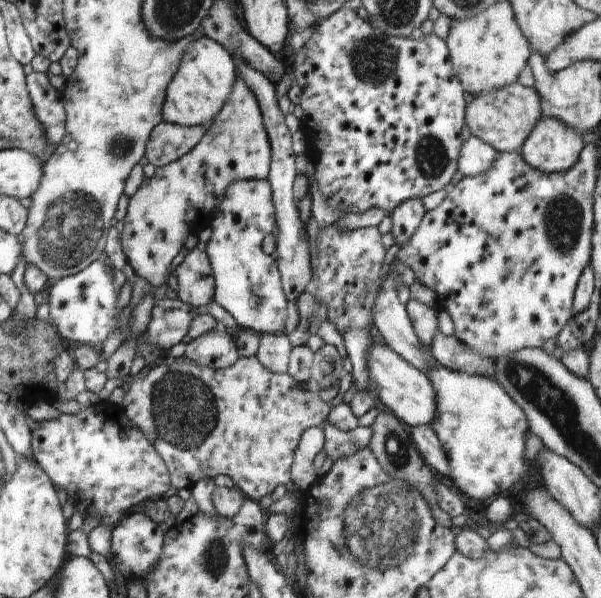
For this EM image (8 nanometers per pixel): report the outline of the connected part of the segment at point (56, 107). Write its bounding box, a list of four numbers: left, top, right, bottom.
[27,70,66,147]

